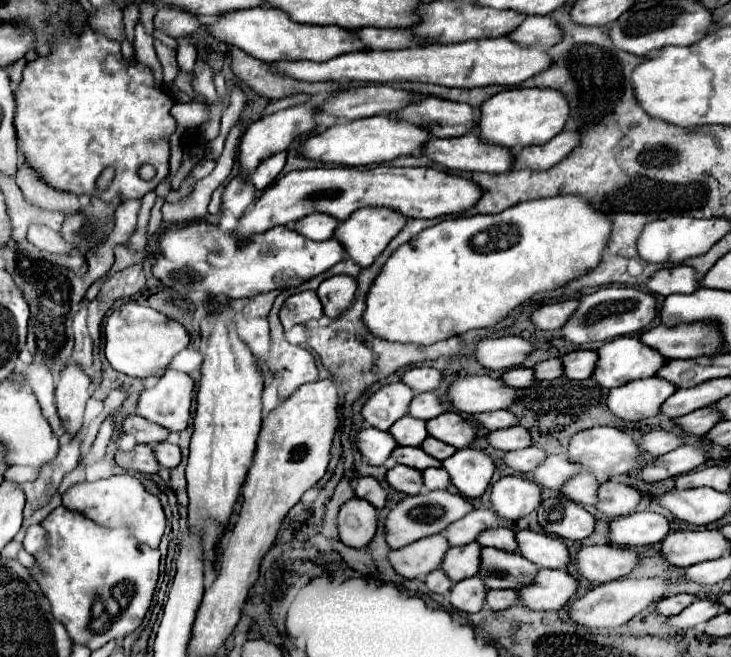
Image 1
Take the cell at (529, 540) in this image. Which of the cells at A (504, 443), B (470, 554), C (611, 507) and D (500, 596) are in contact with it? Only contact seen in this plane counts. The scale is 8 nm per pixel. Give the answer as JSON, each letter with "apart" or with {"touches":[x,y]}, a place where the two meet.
{"A":"apart","B":"apart","C":"apart","D":"apart"}

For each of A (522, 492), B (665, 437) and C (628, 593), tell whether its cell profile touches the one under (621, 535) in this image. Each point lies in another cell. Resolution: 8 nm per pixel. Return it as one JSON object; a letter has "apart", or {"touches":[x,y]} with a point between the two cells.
{"A":"apart","B":"apart","C":"apart"}

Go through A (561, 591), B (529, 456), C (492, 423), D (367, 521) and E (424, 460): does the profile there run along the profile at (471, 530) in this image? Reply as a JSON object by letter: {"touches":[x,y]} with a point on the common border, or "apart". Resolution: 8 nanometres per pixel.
{"A":"apart","B":"apart","C":"apart","D":"apart","E":"apart"}

